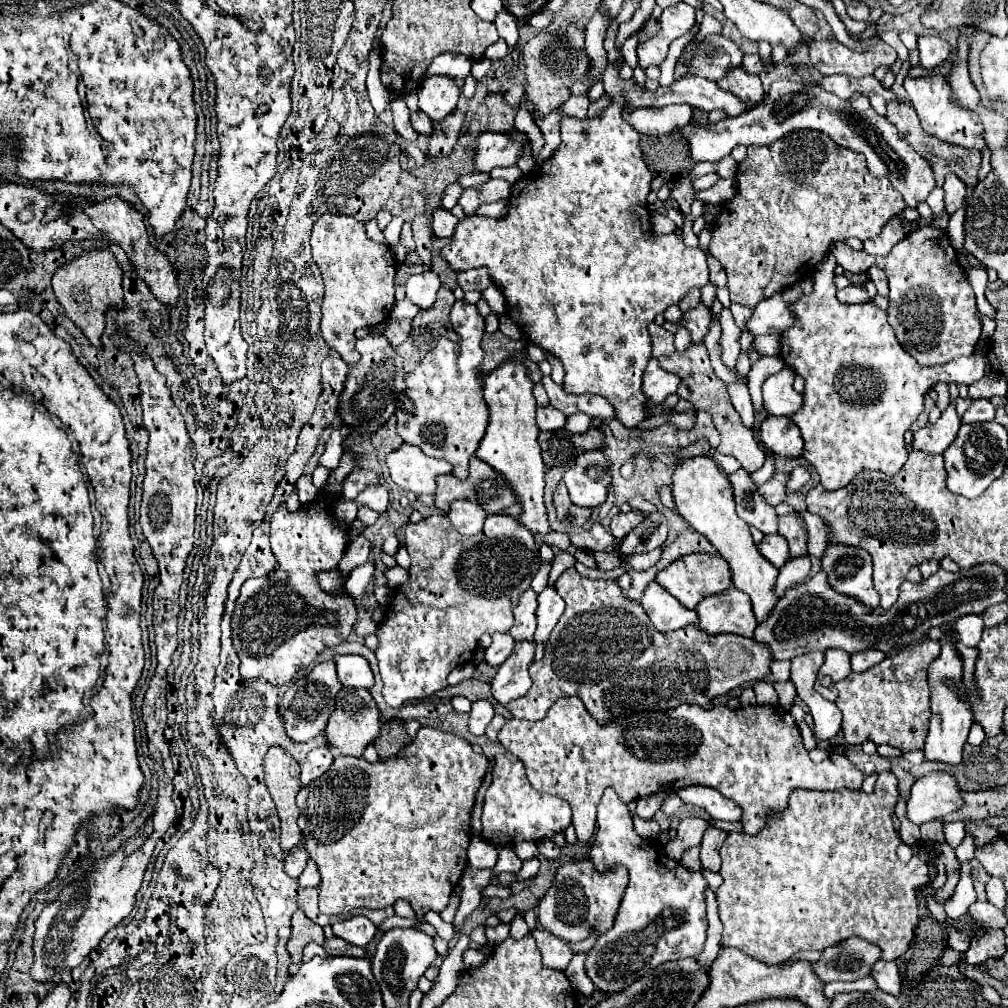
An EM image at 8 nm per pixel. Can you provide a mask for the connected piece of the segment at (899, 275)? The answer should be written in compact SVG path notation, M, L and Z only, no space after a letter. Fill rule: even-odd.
M934 225L910 231L888 257L874 257L866 251L854 251L846 243L832 245L830 253L846 273L866 273L872 265L886 271L890 279L888 321L896 331L898 343L920 365L944 365L956 357L970 357L976 351L982 333L982 321L976 307L976 295L962 269L948 233Z

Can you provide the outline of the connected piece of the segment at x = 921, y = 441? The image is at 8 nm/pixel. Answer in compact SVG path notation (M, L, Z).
M954 401L942 413L942 417L934 425L924 425L914 433L914 441L906 445L906 451L922 451L926 455L942 455L944 449L954 441L960 429L960 417L956 413Z

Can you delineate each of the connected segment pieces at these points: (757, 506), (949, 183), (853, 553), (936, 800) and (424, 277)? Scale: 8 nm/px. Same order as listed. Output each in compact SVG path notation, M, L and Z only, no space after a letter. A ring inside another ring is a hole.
M738 469L736 473L728 475L728 481L732 485L732 493L734 493L734 501L736 501L736 513L748 525L760 529L764 535L776 533L776 529L778 529L776 511L758 493L758 483L754 483L752 477L744 469Z
M948 175L946 183L944 183L944 191L946 191L946 211L952 215L956 213L962 203L964 203L964 195L966 195L966 185L964 181L960 181L956 175Z
M842 543L830 545L822 557L822 569L828 573L834 589L860 597L864 605L878 605L878 591L872 583L872 557L868 551Z
M932 771L920 777L911 789L906 805L908 819L916 825L938 821L964 805L956 777L944 771Z
M426 269L420 275L412 275L406 281L406 297L416 303L420 309L428 309L436 301L436 291L440 289L440 277L432 271Z

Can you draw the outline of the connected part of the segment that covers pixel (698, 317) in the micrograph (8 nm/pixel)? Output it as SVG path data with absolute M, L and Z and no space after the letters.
M702 303L696 309L686 311L684 325L688 325L688 329L692 329L692 341L696 345L704 343L704 337L710 331L710 323L712 323L712 315L710 315L710 311Z

